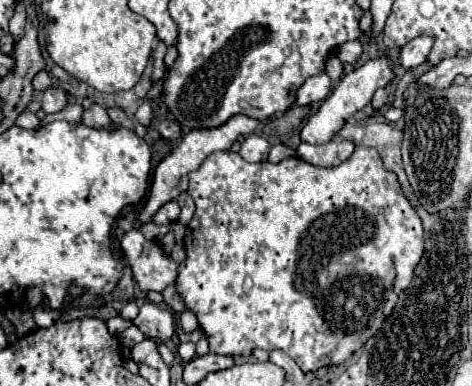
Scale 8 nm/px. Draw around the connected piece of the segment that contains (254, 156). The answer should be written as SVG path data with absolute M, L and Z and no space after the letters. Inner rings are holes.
M251 134L251 136L247 136L245 142L241 144L239 156L241 156L243 160L247 160L247 162L263 162L263 160L267 160L269 150L271 150L271 144L269 144L263 136Z

